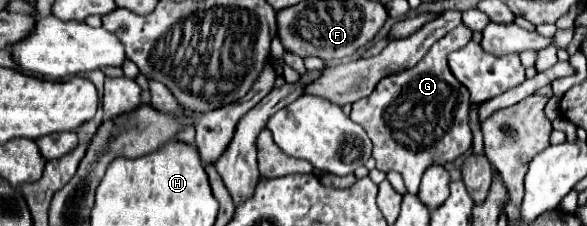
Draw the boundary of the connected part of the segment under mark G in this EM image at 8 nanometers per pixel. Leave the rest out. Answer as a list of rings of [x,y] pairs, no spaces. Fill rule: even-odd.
[[[464,24],[456,26],[444,38],[440,38],[414,68],[382,78],[368,98],[362,98],[352,104],[350,118],[368,132],[374,146],[372,156],[376,160],[376,168],[384,172],[396,170],[398,174],[402,174],[408,192],[412,194],[418,192],[420,178],[428,166],[432,164],[444,166],[446,162],[452,162],[458,156],[466,154],[468,148],[472,146],[472,130],[468,126],[470,96],[468,96],[468,90],[452,76],[448,68],[448,54],[452,50],[460,50],[464,44],[468,44],[468,40],[472,40],[472,30]]]

